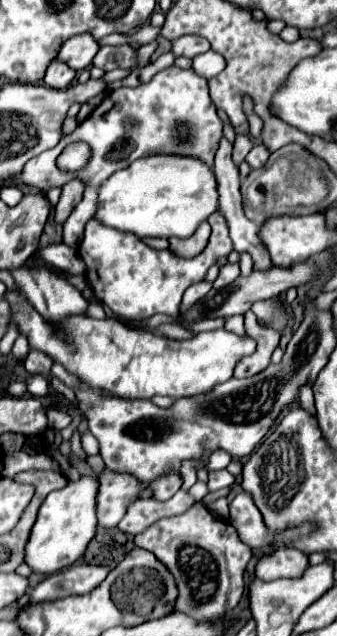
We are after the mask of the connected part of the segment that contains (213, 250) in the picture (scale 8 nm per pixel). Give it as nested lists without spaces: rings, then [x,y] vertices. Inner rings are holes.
[[[214,213],[212,217],[208,217],[208,223],[212,227],[212,235],[206,249],[198,257],[180,259],[170,249],[156,251],[132,233],[122,233],[90,219],[80,241],[78,253],[88,267],[86,277],[96,297],[106,303],[114,313],[124,315],[132,321],[142,321],[156,313],[178,315],[178,305],[182,301],[184,291],[190,285],[202,281],[206,271],[216,263],[218,257],[228,255],[232,251],[228,225],[222,213]]]

